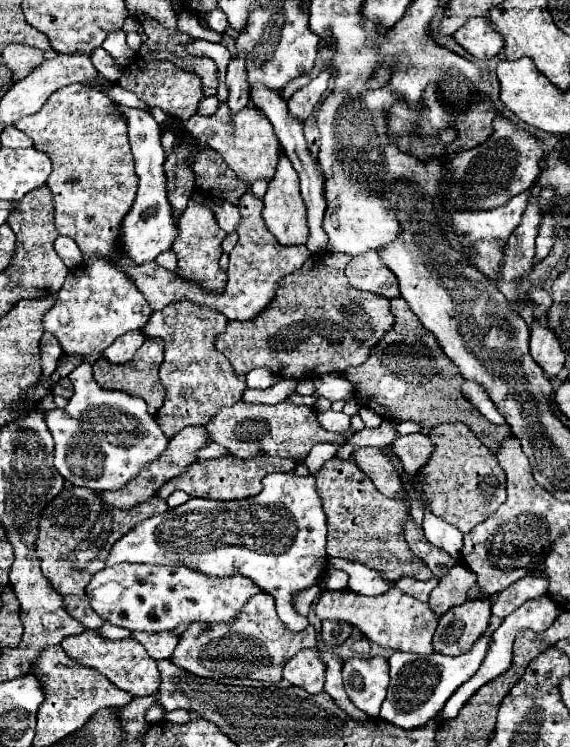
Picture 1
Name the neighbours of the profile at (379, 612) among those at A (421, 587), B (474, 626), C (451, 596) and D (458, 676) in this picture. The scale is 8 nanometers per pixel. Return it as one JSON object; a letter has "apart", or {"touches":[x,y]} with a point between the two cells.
{"A":{"touches":[409,594]},"B":{"touches":[434,633]},"C":{"touches":[432,609]},"D":{"touches":[414,652]}}

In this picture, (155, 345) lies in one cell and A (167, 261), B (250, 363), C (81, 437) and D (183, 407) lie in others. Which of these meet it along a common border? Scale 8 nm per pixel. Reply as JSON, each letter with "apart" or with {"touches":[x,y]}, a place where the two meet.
{"A":"apart","B":"apart","C":{"touches":[121,391]},"D":{"touches":[158,370]}}

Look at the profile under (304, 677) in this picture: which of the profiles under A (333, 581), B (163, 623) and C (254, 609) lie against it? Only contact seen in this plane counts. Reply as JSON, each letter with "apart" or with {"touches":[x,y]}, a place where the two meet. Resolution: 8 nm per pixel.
{"A":"apart","B":"apart","C":{"touches":[294,654]}}

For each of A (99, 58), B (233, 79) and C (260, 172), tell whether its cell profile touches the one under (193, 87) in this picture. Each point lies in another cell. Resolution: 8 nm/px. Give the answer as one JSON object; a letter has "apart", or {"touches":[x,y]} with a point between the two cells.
{"A":{"touches":[120,75]},"B":"apart","C":{"touches":[173,116]}}

